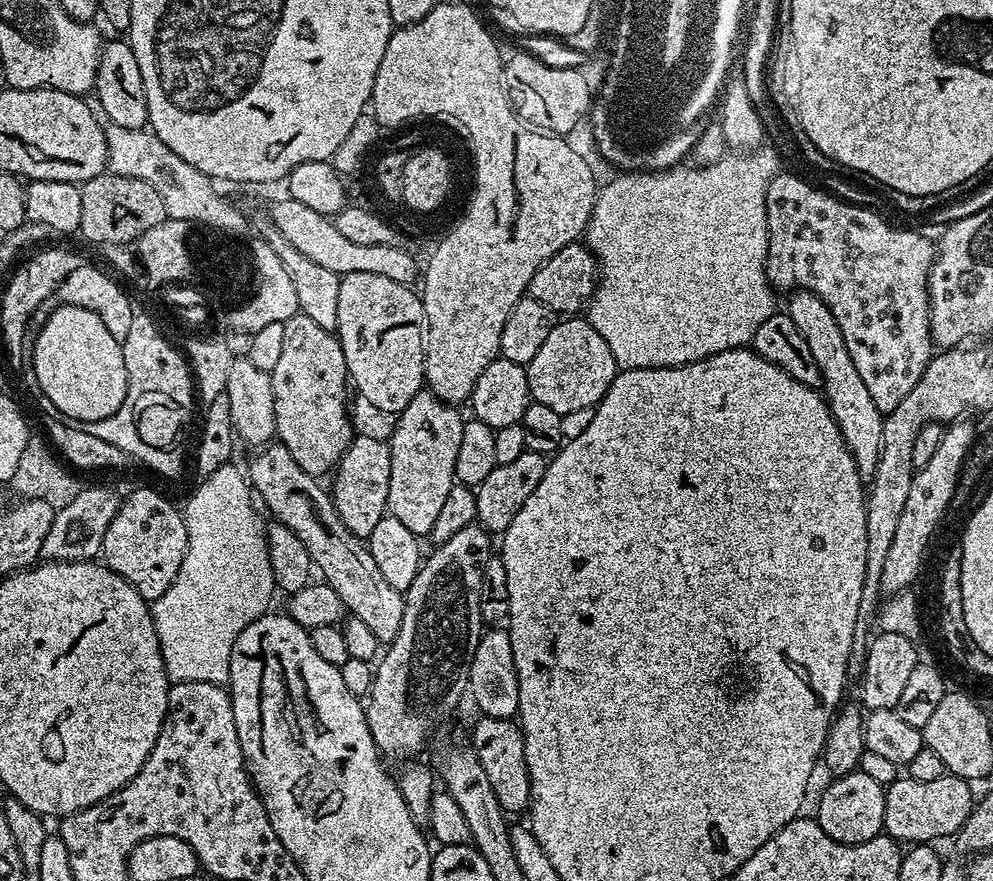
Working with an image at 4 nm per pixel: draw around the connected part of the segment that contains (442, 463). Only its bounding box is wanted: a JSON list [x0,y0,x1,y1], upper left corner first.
[388,390,465,538]

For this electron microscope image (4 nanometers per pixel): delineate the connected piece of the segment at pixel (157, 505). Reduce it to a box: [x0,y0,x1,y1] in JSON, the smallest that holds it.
[100,488,188,602]

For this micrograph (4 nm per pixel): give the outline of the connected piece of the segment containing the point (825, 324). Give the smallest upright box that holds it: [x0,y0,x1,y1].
[786,290,885,478]

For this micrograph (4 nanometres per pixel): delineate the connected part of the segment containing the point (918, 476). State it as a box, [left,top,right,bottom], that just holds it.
[880,422,977,594]

